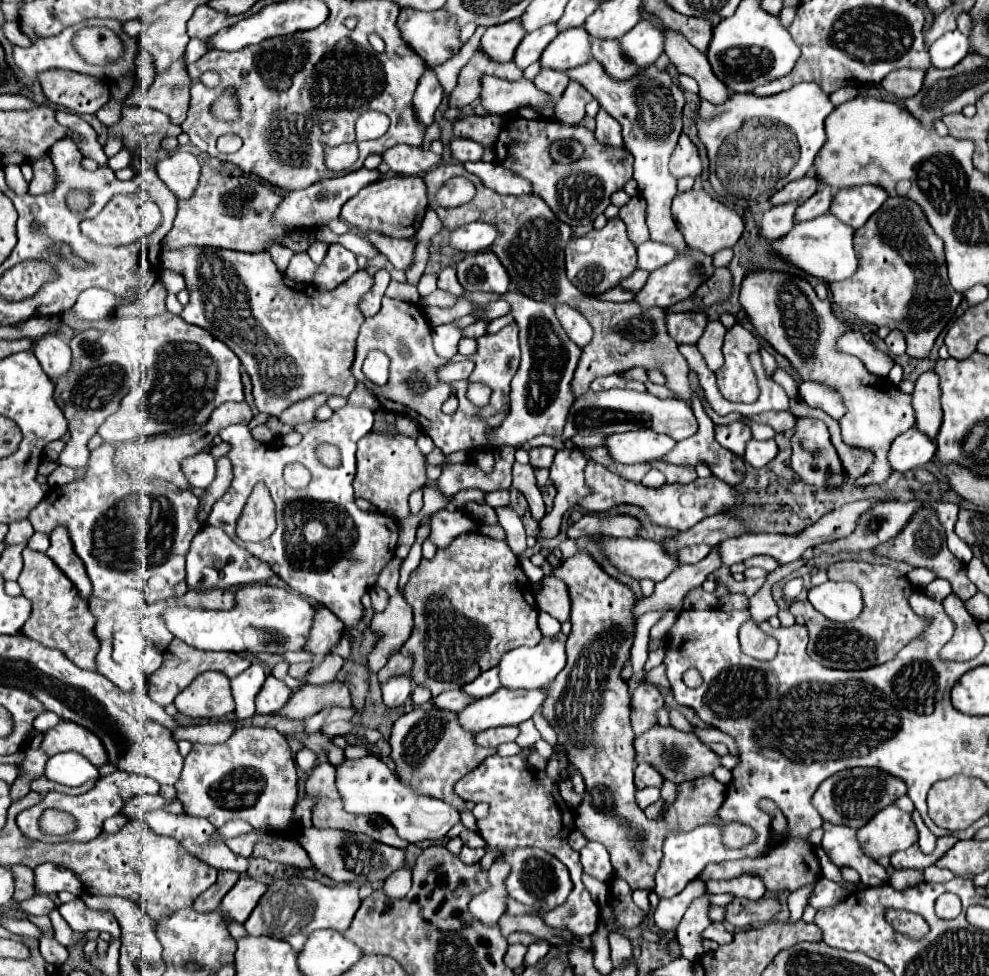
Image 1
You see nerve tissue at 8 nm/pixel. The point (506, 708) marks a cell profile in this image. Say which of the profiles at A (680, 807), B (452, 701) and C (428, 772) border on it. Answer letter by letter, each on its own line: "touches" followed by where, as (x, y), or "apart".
A: touches (544, 698)
B: touches (465, 706)
C: touches (461, 726)

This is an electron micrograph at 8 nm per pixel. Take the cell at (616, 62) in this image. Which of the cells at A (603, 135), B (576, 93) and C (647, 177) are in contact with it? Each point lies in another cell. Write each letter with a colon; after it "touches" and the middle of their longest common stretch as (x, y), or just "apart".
A: apart
B: apart
C: touches (608, 74)

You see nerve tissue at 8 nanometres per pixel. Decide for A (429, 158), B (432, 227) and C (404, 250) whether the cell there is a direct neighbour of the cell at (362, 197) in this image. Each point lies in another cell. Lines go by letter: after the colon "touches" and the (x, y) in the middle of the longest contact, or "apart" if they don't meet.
A: touches (407, 175)
B: touches (421, 223)
C: touches (389, 236)

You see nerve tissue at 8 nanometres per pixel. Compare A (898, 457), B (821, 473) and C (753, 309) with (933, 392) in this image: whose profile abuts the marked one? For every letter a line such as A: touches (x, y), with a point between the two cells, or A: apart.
A: touches (924, 434)
B: apart
C: touches (913, 410)

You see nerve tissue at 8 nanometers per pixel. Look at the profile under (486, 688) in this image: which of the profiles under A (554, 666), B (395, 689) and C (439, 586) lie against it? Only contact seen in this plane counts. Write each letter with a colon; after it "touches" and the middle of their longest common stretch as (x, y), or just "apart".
A: touches (498, 677)
B: apart
C: touches (480, 674)

